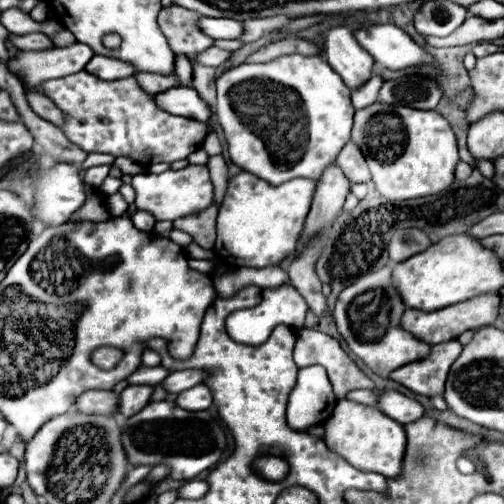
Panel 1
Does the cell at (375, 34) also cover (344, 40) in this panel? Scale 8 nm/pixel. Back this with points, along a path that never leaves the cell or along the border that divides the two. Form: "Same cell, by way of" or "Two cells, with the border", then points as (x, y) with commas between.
Two cells, with the border (353, 30), (353, 34), (356, 38), (356, 41), (360, 44), (360, 47), (362, 47), (362, 49), (365, 49), (373, 57), (376, 67)

